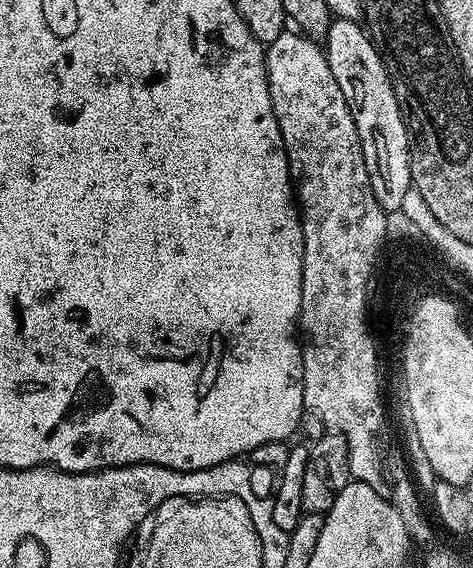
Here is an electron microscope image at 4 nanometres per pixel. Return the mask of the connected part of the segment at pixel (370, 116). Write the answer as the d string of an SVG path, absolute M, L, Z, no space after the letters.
M335 17L331 21L324 39L328 68L332 68L332 76L336 76L336 84L340 84L340 92L344 92L346 102L350 105L352 120L356 124L356 132L364 139L362 151L372 184L372 192L378 203L382 205L383 210L398 212L401 211L404 204L404 196L412 189L410 180L410 132L406 128L406 121L402 118L394 89L390 83L390 77L384 68L381 56L378 55L378 49L374 47L374 42L370 39L369 33L359 23L358 27L354 21L353 17Z

